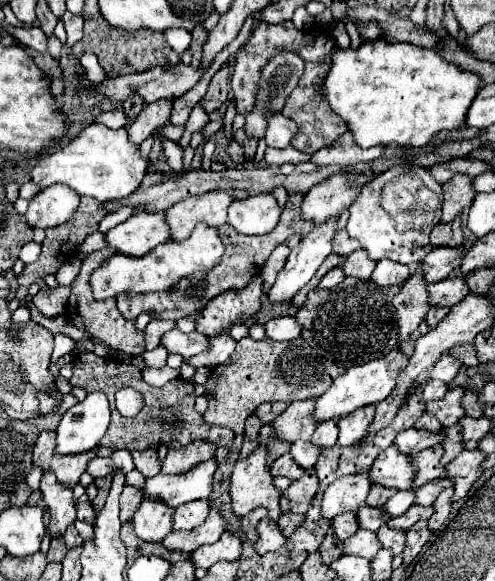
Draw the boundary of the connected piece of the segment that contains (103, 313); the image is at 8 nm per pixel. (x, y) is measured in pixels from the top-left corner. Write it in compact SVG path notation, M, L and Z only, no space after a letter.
M104 247L104 249L100 249L100 251L90 253L90 255L82 261L82 269L80 269L76 281L70 285L72 293L70 293L70 297L68 297L66 313L68 313L68 319L70 319L78 329L84 329L84 331L88 331L92 337L102 339L102 341L104 341L106 345L110 345L112 349L120 349L120 351L124 351L124 353L136 355L136 353L142 353L142 351L144 351L144 333L136 331L134 321L126 321L126 319L120 315L120 311L118 311L118 307L116 307L116 299L96 301L96 299L92 297L90 283L88 283L92 271L94 271L106 257L110 257L110 255L114 255L114 253L116 253L114 249Z

